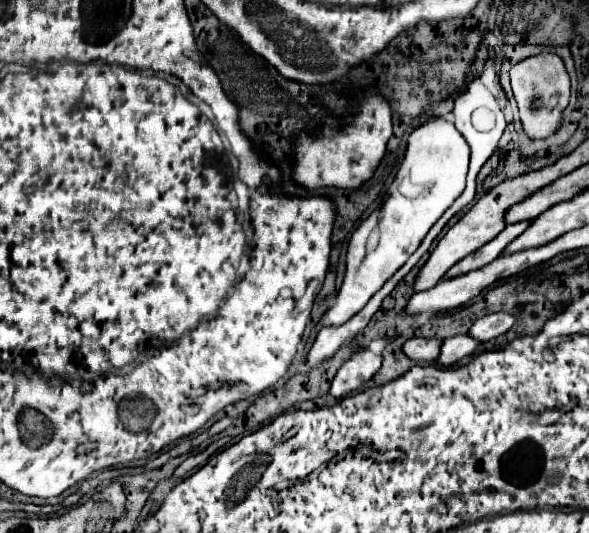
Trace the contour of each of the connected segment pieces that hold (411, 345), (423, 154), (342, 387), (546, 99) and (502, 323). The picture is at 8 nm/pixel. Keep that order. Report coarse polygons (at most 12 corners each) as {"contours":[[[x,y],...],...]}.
{"contours":[[[412,338],[404,354],[414,362],[436,362],[442,340]],[[452,118],[408,136],[386,202],[352,234],[318,328],[338,326],[464,192]],[[362,348],[332,380],[334,398],[356,392],[382,366],[382,356]],[[550,50],[512,66],[522,130],[544,140],[562,126],[570,78]],[[494,312],[476,320],[470,336],[480,342],[506,334],[516,318]]]}

